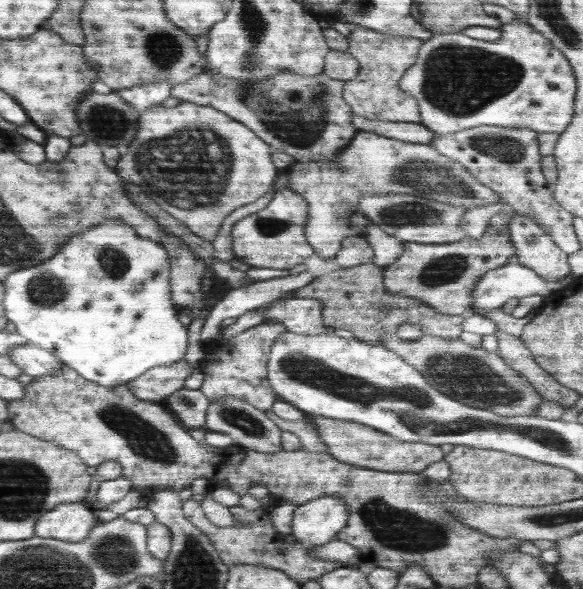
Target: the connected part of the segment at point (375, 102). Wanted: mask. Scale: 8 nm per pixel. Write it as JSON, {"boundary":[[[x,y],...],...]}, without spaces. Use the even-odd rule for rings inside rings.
{"boundary":[[[356,28],[348,35],[349,52],[359,65],[359,73],[353,80],[344,82],[342,96],[355,116],[389,122],[419,123],[418,101],[410,93],[400,90],[401,77],[417,59],[421,39],[377,33],[372,29]]]}

